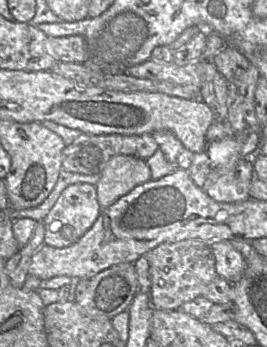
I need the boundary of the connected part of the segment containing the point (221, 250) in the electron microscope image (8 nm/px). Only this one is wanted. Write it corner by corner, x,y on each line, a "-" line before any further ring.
230,241
214,242
210,246
215,259
215,270
219,277
233,284
241,279
246,261

